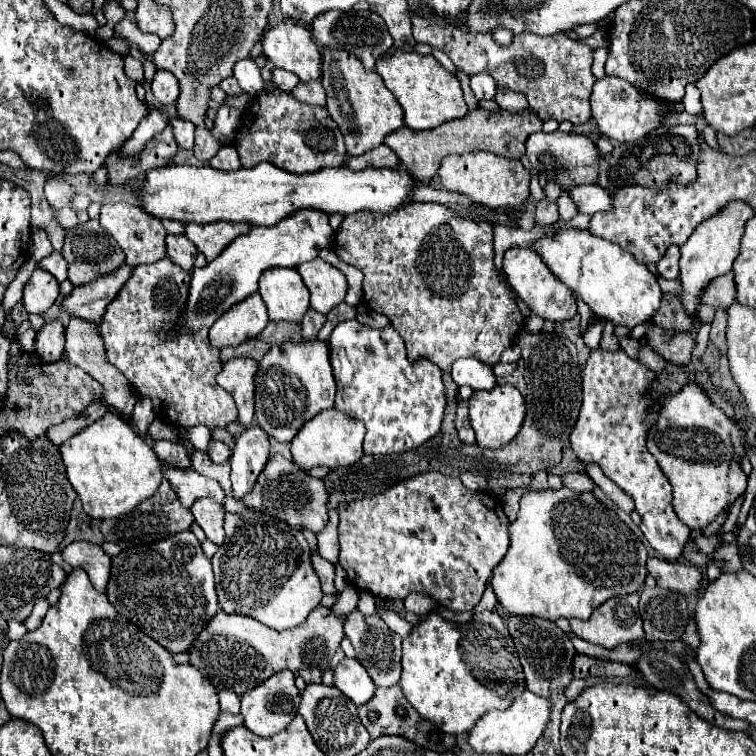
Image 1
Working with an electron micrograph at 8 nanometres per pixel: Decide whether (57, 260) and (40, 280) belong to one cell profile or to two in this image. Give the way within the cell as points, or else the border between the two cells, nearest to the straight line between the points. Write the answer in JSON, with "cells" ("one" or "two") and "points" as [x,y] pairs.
{"cells":"two","points":[[38,266],[49,271],[60,284]]}

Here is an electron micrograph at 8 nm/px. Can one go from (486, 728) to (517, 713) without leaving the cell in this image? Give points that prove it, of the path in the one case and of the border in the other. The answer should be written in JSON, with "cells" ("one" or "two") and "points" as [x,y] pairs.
{"cells":"one","points":[[501,722]]}

